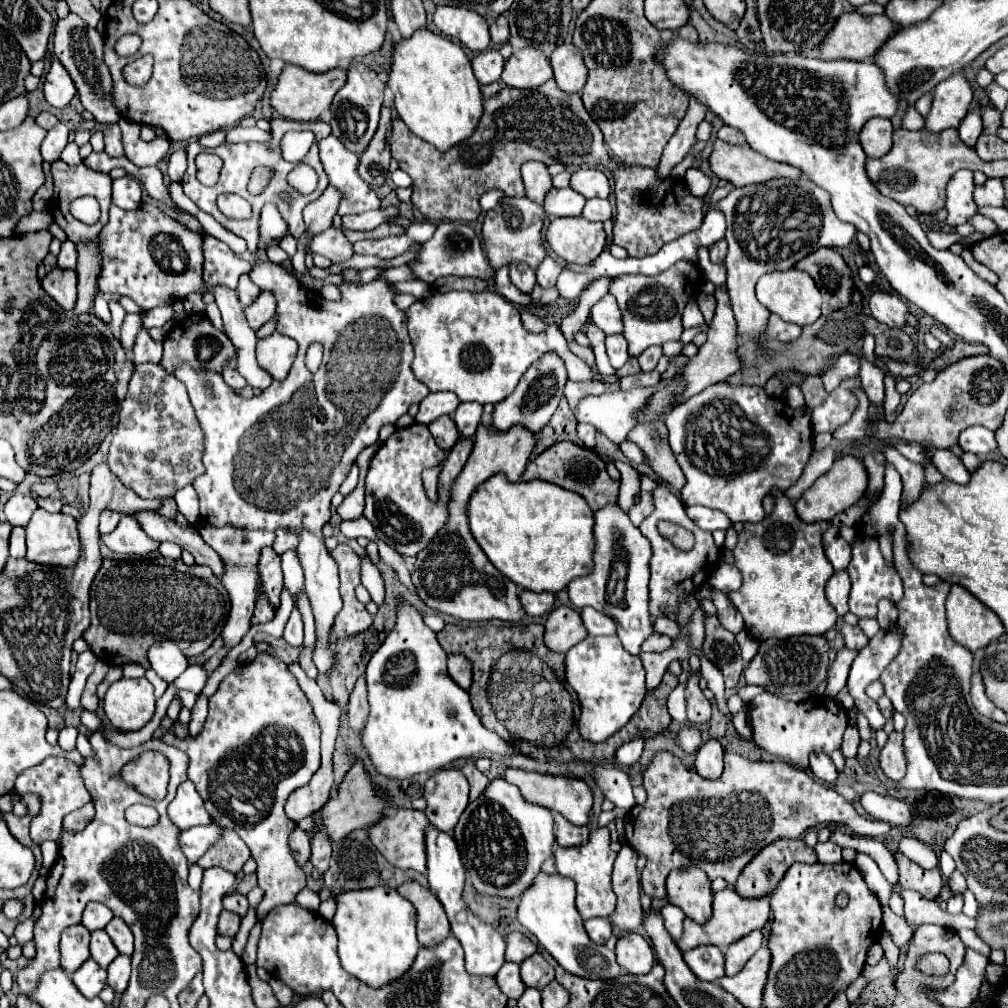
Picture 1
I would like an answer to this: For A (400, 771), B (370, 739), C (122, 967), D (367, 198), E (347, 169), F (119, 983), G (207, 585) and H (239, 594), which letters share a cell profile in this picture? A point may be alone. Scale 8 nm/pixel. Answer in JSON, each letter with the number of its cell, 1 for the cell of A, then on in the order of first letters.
{"A":1,"B":1,"C":2,"D":3,"E":3,"F":2,"G":4,"H":5}

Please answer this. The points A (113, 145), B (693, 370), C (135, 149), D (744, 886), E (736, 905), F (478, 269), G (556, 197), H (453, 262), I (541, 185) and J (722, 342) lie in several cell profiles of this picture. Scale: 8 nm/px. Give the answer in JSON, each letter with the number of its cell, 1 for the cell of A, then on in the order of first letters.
{"A":1,"B":2,"C":3,"D":4,"E":5,"F":6,"G":7,"H":6,"I":8,"J":2}

